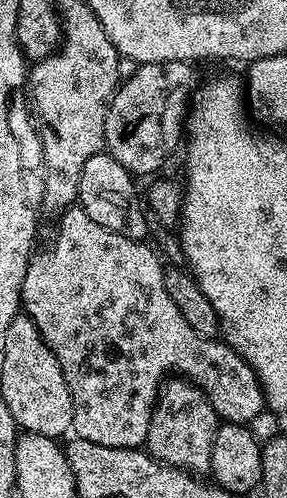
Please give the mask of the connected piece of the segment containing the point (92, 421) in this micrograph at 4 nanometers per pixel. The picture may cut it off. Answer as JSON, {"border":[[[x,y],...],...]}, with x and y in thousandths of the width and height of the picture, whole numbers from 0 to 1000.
{"border":[[[247,416],[226,422],[199,444],[202,462],[188,468],[188,486],[164,500],[136,498],[108,514],[105,534],[91,538],[77,570],[73,618],[84,622],[87,635],[118,643],[153,689],[195,713],[195,721],[209,729],[209,745],[223,745],[223,761],[237,769],[237,785],[251,793],[251,817],[258,819],[254,867],[272,878],[307,882],[307,890],[348,890],[348,898],[477,902],[505,896],[516,849],[530,841],[537,813],[551,805],[551,793],[571,767],[596,753],[631,753],[645,763],[672,765],[690,779],[718,787],[739,817],[777,847],[868,855],[871,845],[920,823],[920,791],[899,755],[878,745],[878,737],[861,725],[808,695],[787,691],[784,683],[711,681],[697,673],[683,673],[683,665],[669,665],[669,657],[655,657],[641,633],[627,633],[627,616],[613,616],[613,608],[599,608],[599,592],[585,592],[585,576],[571,568],[578,540],[571,530],[564,532],[568,518],[547,506],[537,510],[509,494],[505,482],[463,484],[432,472],[404,472],[404,464],[376,464],[376,456],[348,456],[348,448],[307,440],[307,432],[282,416]]]}

